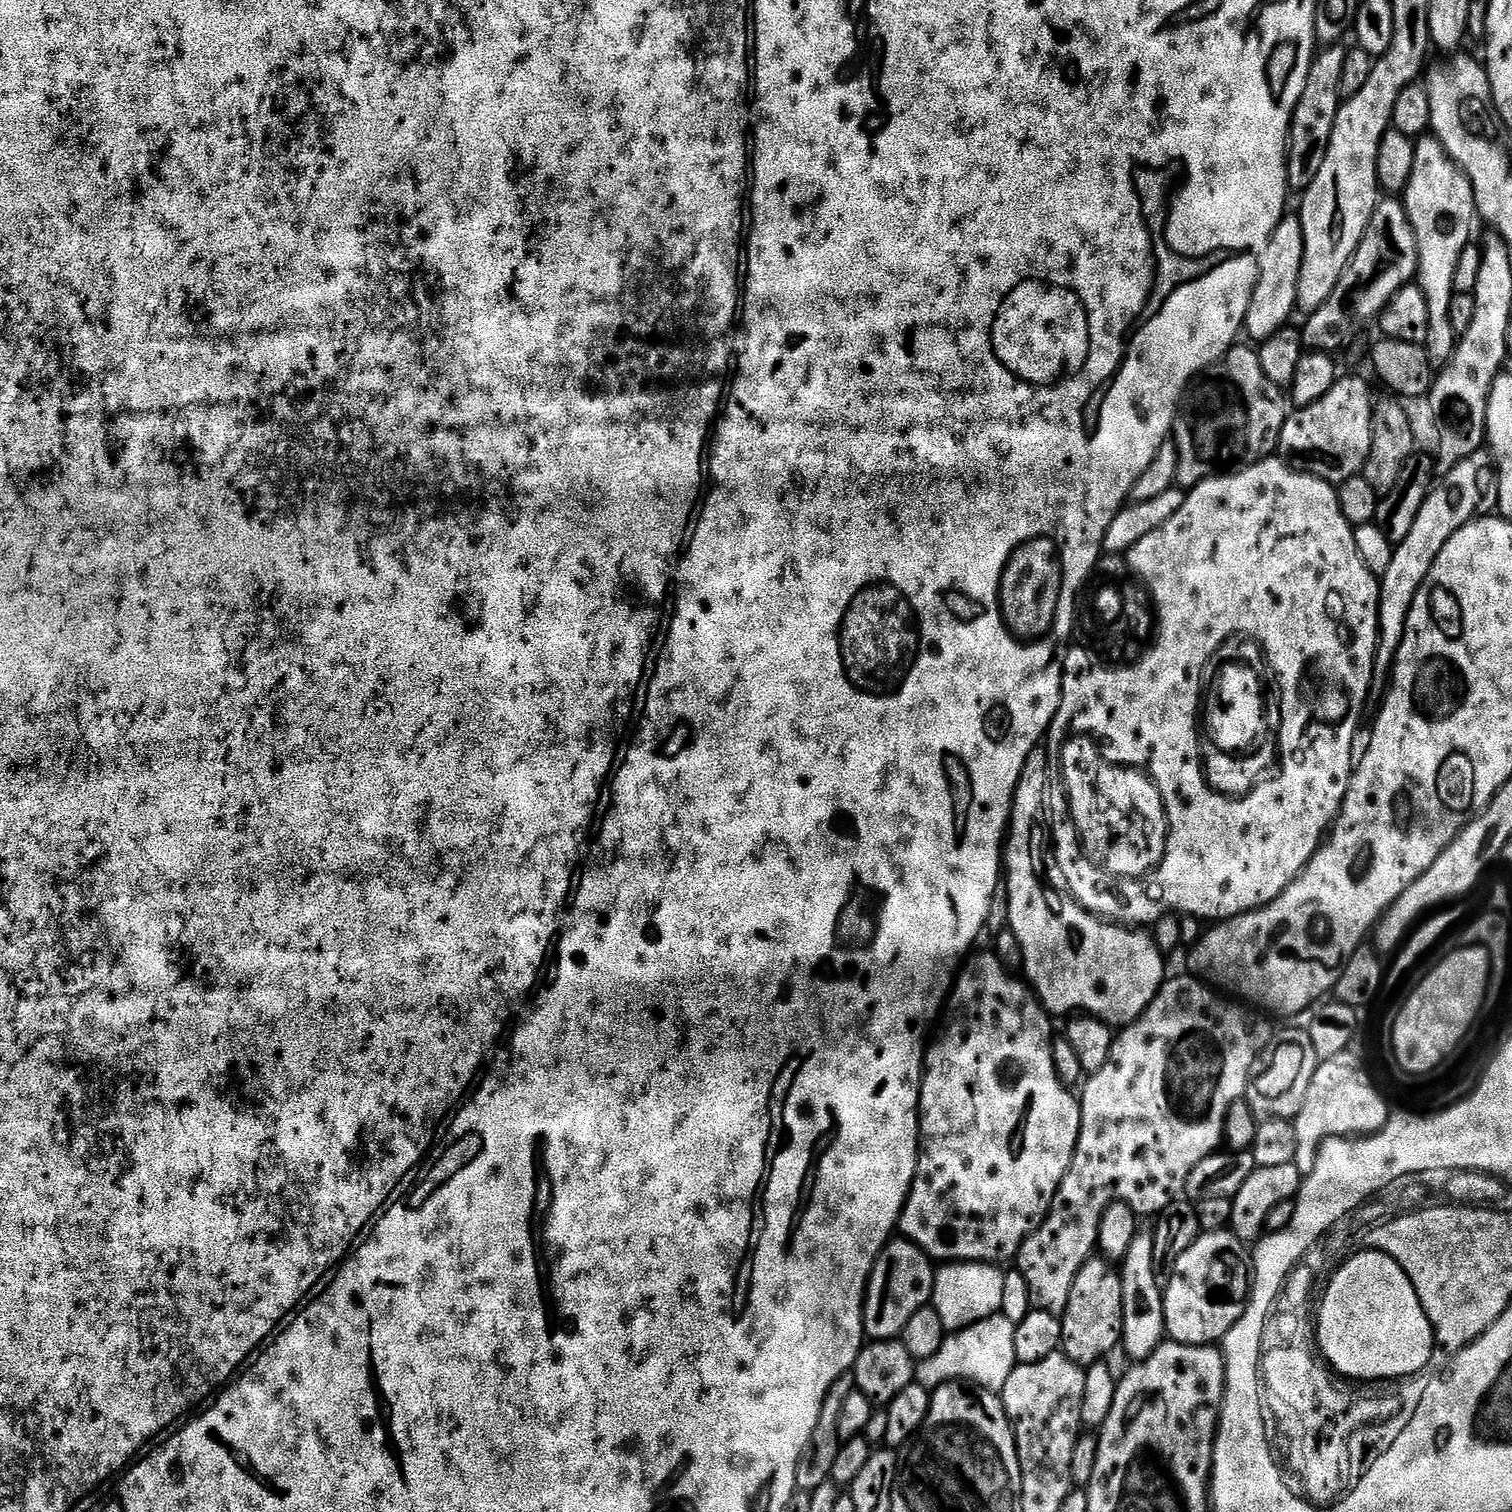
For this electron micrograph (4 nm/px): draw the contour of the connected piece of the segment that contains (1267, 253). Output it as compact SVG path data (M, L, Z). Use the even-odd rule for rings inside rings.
M1288 214L1280 220L1271 240L1259 259L1259 277L1247 308L1245 331L1263 342L1272 337L1278 329L1285 327L1293 310L1297 307L1298 278L1301 276L1304 257L1304 235L1299 215Z

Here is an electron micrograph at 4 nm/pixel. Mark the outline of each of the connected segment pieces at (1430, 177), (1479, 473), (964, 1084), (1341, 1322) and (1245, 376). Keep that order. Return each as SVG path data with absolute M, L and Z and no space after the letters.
M1425 134L1415 141L1415 146L1414 170L1410 170L1410 182L1402 193L1402 203L1410 218L1410 226L1414 226L1414 234L1418 242L1415 283L1420 285L1422 294L1426 298L1428 311L1428 333L1423 346L1428 351L1433 369L1439 370L1450 362L1456 349L1458 334L1454 326L1450 326L1450 302L1456 292L1454 270L1458 270L1458 258L1462 258L1462 250L1466 250L1466 246L1473 239L1472 223L1477 223L1478 213L1470 178L1454 163L1450 154L1446 154L1442 142L1436 140L1431 134Z
M1481 450L1470 454L1470 458L1462 458L1462 462L1458 462L1458 466L1443 473L1435 481L1426 502L1422 502L1422 510L1418 510L1418 518L1414 518L1414 526L1410 526L1410 534L1406 534L1406 538L1402 538L1402 542L1395 545L1394 559L1390 561L1386 574L1379 577L1378 630L1380 637L1376 643L1376 661L1372 667L1372 689L1368 691L1367 703L1369 705L1379 706L1384 703L1392 674L1392 665L1396 663L1396 655L1402 646L1402 638L1406 634L1408 615L1414 606L1414 598L1418 594L1422 582L1426 582L1426 574L1430 574L1430 566L1434 566L1434 558L1438 558L1438 554L1442 554L1442 546L1446 546L1446 542L1450 542L1450 538L1454 534L1458 534L1458 530L1462 530L1462 526L1466 526L1477 517L1491 516L1497 511L1500 503L1498 498L1499 481L1500 473L1496 471L1496 461L1492 459L1491 451Z
M995 951L978 952L969 955L957 972L952 990L948 994L942 1023L939 1025L940 1037L927 1045L924 1054L924 1076L920 1079L920 1161L916 1167L916 1177L908 1201L904 1203L900 1215L898 1232L903 1239L911 1240L918 1245L933 1261L1000 1266L1005 1263L1003 1260L1015 1261L1022 1242L1026 1242L1026 1238L1034 1234L1034 1230L1038 1230L1040 1223L1048 1217L1048 1211L1058 1194L1060 1183L1068 1173L1080 1137L1080 1102L1073 1089L1064 1087L1054 1070L1052 1053L1054 1033L1051 1024L1053 1021L1049 1013L1045 1012L1035 992L1019 975L1005 968Z
M1384 1256L1356 1258L1334 1280L1324 1304L1320 1334L1326 1354L1332 1358L1332 1362L1338 1366L1342 1374L1354 1374L1354 1376L1405 1374L1407 1376L1412 1370L1420 1370L1420 1374L1432 1378L1441 1371L1441 1368L1432 1362L1438 1342L1430 1334L1430 1320L1424 1314L1420 1296L1418 1292L1412 1292L1404 1274Z
M1233 346L1224 359L1204 369L1180 398L1171 435L1178 446L1176 482L1185 490L1214 475L1261 463L1279 449L1282 426L1290 415L1289 401L1282 389L1266 378L1259 351L1240 347Z

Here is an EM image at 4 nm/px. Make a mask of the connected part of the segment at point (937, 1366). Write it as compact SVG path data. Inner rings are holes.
M1002 1315L982 1318L982 1322L974 1322L974 1326L966 1326L962 1330L945 1335L938 1354L930 1354L930 1358L919 1361L916 1366L915 1383L935 1390L943 1384L967 1382L978 1388L988 1388L999 1393L1006 1386L1006 1378L1017 1366L1014 1354L1014 1334L1016 1325L1010 1318Z

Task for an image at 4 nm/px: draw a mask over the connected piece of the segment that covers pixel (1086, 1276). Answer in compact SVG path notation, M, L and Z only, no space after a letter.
M1090 1259L1082 1266L1082 1270L1078 1270L1078 1278L1074 1278L1074 1286L1070 1286L1070 1302L1066 1302L1060 1325L1060 1347L1064 1355L1081 1366L1103 1361L1114 1346L1122 1343L1122 1278L1107 1259Z

